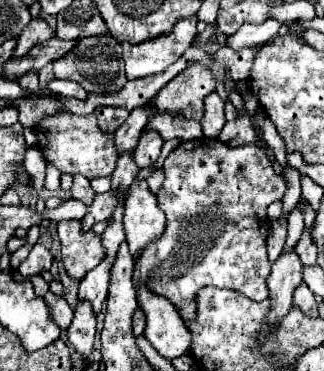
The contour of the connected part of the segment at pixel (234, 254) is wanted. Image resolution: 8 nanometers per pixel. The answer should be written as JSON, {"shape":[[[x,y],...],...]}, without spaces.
{"shape":[[[200,138],[192,142],[182,142],[164,160],[166,180],[158,192],[158,204],[166,214],[166,232],[154,240],[134,266],[134,286],[148,288],[170,300],[180,318],[196,318],[196,292],[204,286],[242,290],[250,300],[268,298],[268,254],[266,238],[270,234],[270,220],[266,208],[284,196],[286,182],[272,170],[272,162],[260,146],[248,144],[232,148],[220,140]]]}

